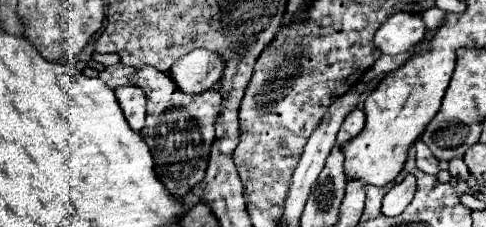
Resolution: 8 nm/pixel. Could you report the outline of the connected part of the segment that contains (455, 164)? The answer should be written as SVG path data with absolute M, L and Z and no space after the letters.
M454 157L454 159L450 159L448 161L448 171L450 171L450 175L452 177L456 177L456 179L460 179L460 181L468 181L470 179L470 175L468 175L468 169L466 169L466 165L464 165L464 161L462 161L462 157Z

